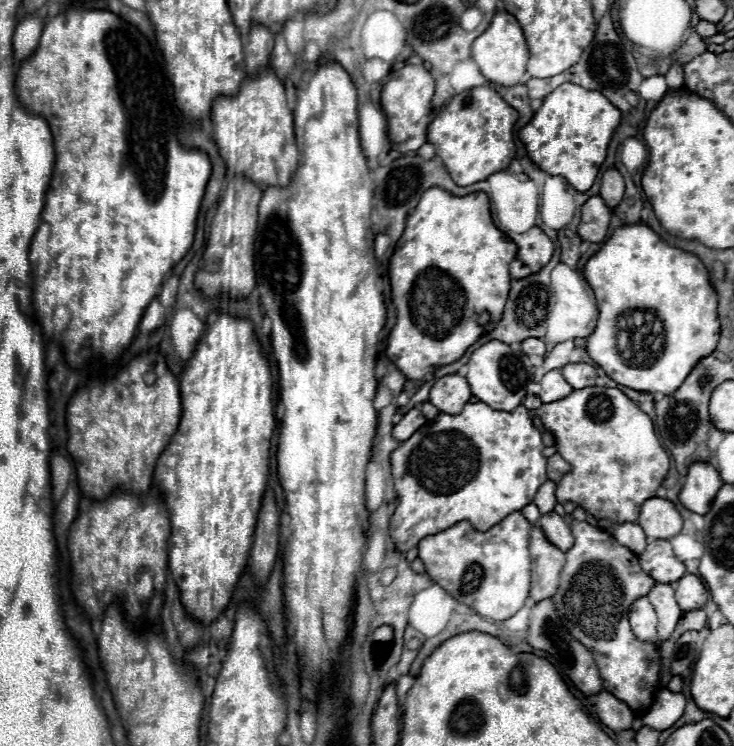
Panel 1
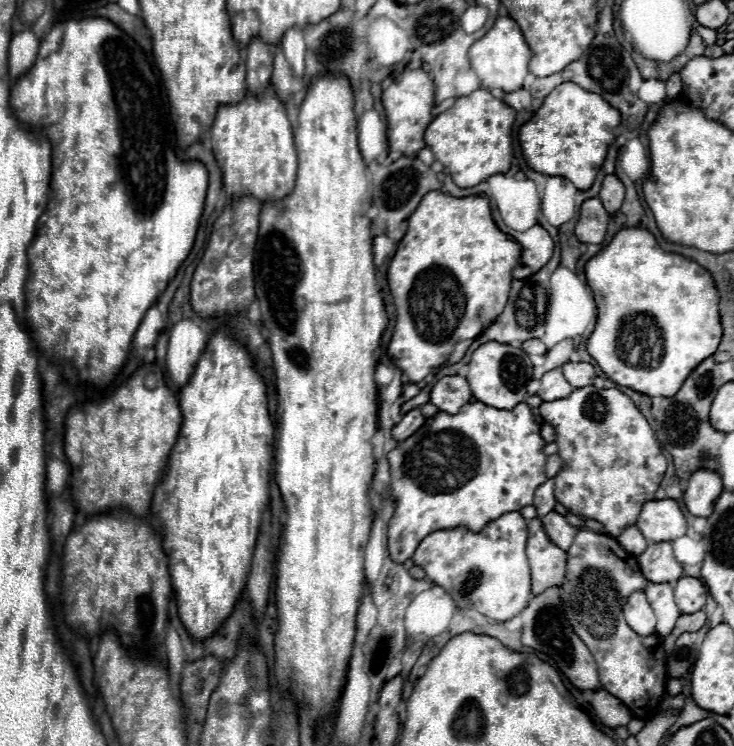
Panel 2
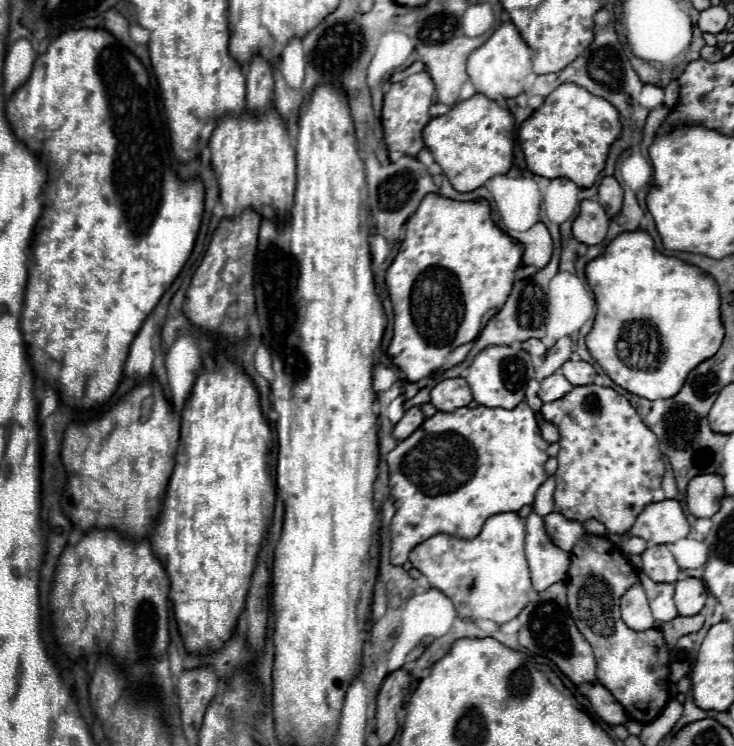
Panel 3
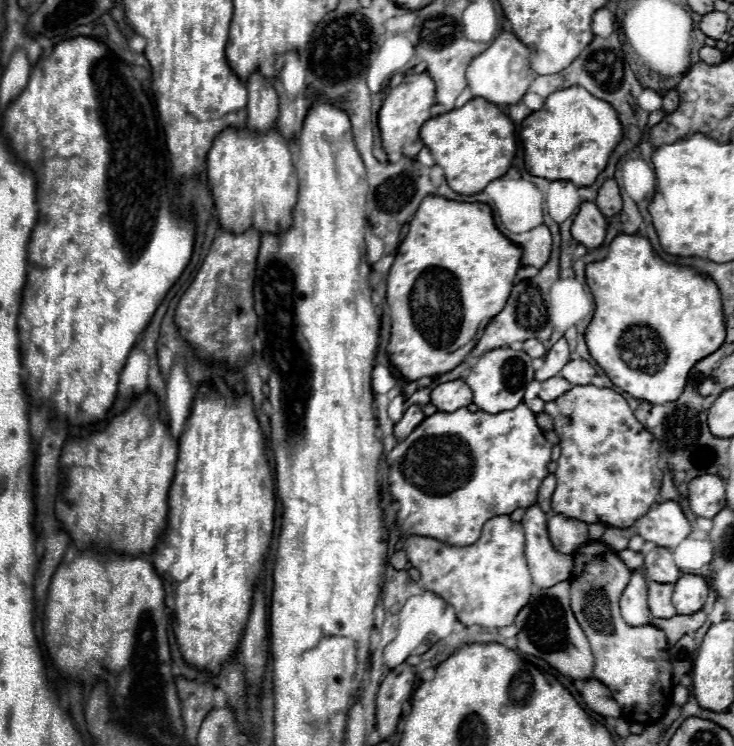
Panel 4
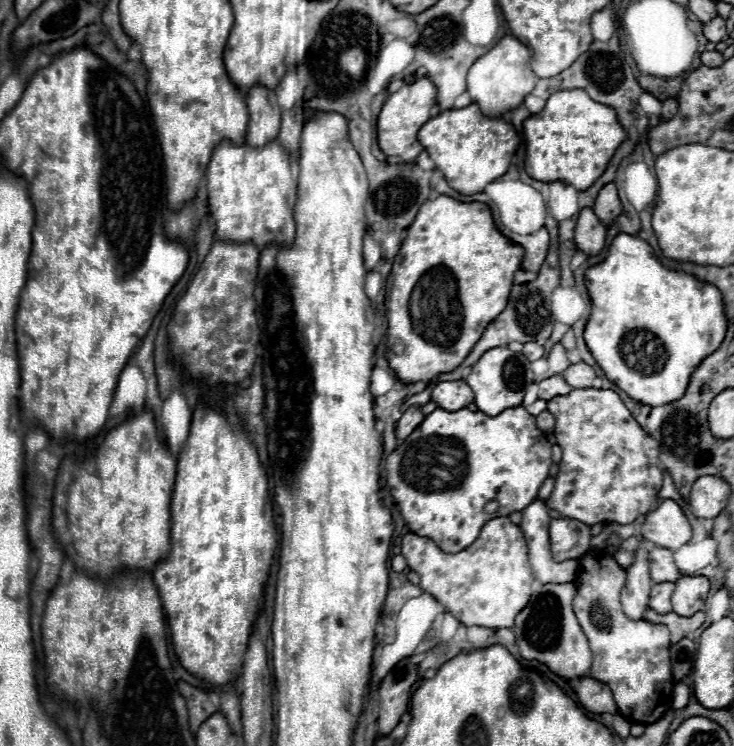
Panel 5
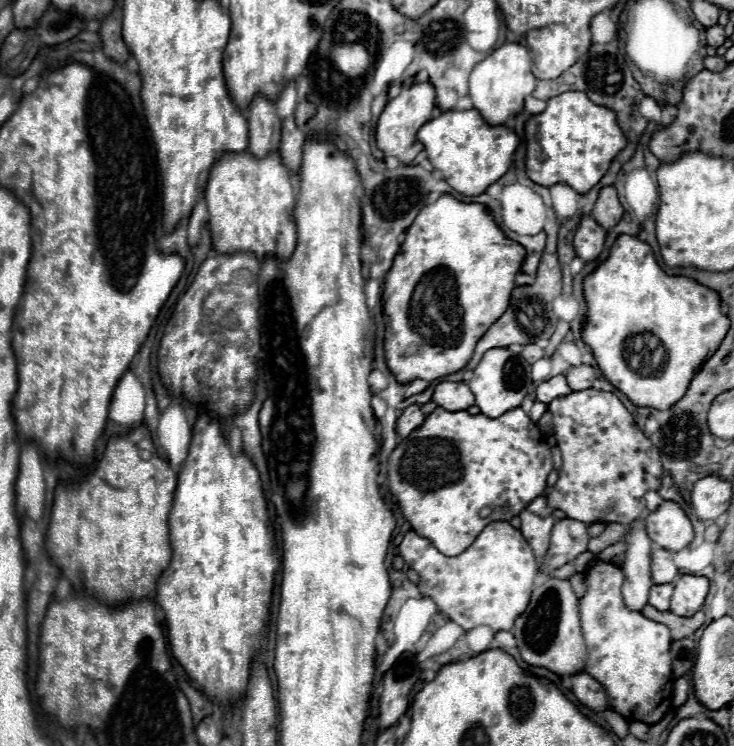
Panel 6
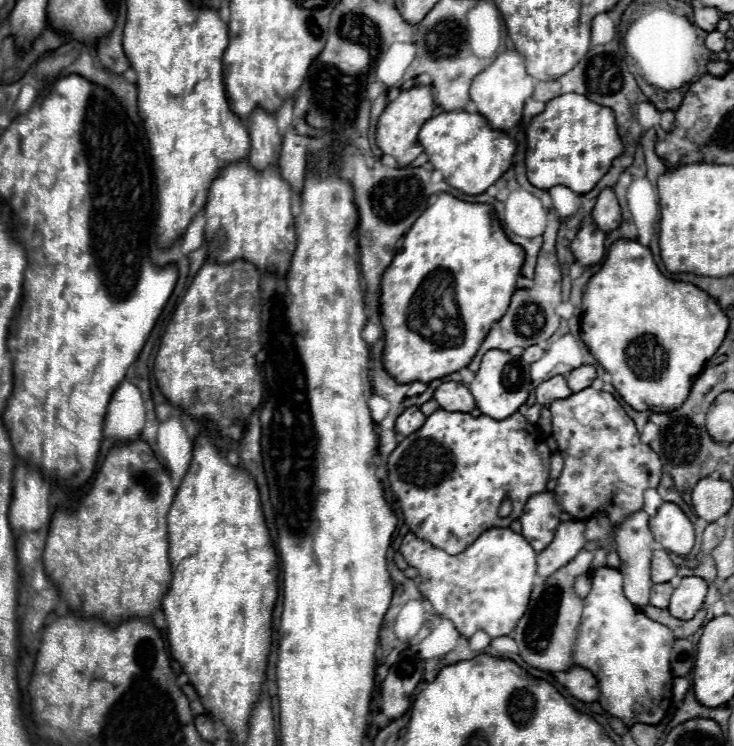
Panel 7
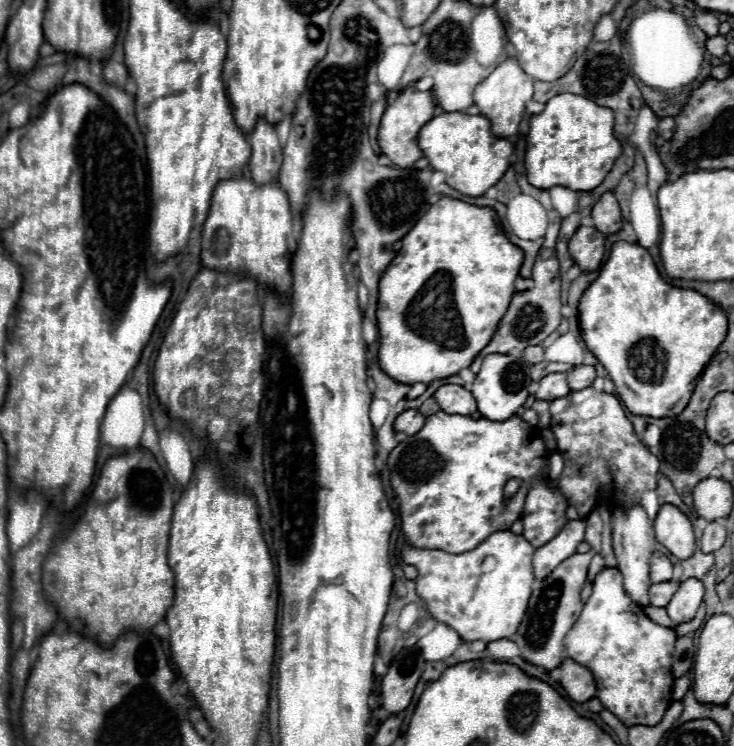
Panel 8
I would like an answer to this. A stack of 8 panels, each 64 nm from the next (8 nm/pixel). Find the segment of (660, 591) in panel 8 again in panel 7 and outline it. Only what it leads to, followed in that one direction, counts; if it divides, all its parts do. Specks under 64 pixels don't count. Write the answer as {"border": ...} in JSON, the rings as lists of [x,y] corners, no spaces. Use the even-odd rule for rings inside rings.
{"border":[[[670,582],[664,584],[654,584],[652,592],[650,592],[650,604],[656,608],[668,608],[668,600],[674,592],[674,586]]]}

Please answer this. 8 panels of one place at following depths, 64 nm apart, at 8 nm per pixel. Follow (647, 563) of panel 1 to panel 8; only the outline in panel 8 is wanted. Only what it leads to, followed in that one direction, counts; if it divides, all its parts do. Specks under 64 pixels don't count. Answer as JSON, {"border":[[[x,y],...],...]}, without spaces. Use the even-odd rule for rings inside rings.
{"border":[[[654,552],[654,554],[652,554],[652,560],[650,560],[650,580],[652,580],[654,584],[672,580],[672,568],[674,568],[672,562],[670,562],[664,554]]]}

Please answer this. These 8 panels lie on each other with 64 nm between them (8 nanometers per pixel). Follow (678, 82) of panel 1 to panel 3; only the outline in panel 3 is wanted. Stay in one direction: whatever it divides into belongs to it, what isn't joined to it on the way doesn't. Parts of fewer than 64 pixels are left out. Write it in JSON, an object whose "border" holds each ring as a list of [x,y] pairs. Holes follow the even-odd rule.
{"border":[[[676,80],[664,88],[664,106],[666,108],[674,108],[678,104],[678,92],[680,92],[680,86]]]}

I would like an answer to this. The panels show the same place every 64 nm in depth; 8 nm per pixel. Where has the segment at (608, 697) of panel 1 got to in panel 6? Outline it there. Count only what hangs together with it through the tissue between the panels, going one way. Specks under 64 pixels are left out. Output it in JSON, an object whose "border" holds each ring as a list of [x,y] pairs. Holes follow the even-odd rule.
{"border":[[[578,672],[571,676],[561,676],[563,685],[574,692],[574,696],[592,710],[606,710],[608,700],[604,688],[586,672]]]}

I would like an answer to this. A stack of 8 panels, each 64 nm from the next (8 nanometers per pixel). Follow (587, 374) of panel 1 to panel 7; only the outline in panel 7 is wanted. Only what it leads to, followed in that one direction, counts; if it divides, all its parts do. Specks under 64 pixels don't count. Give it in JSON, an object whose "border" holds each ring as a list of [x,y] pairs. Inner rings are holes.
{"border":[[[580,366],[580,368],[574,368],[572,372],[566,374],[566,380],[568,380],[568,386],[572,392],[580,392],[580,390],[592,386],[594,378],[596,378],[594,366]]]}

